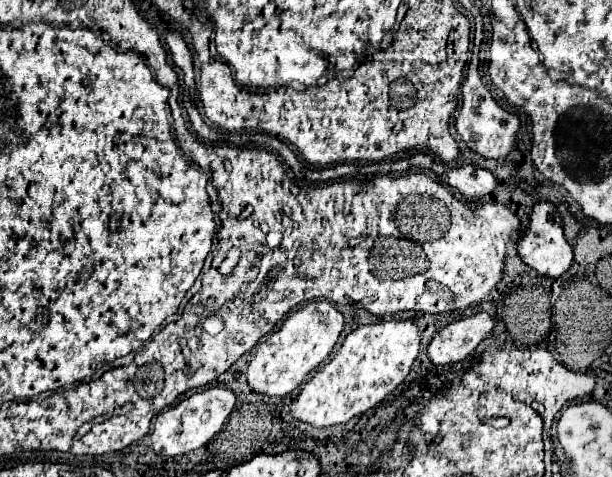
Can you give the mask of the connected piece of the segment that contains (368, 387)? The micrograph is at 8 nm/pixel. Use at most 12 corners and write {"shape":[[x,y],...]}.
{"shape":[[409,319],[357,327],[303,385],[293,417],[365,413],[419,355]]}

